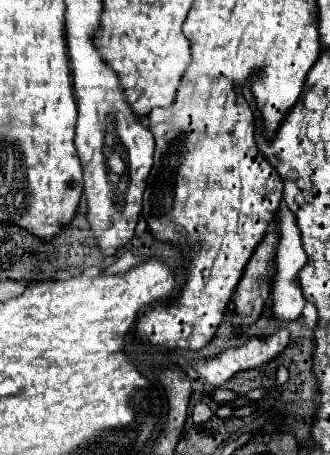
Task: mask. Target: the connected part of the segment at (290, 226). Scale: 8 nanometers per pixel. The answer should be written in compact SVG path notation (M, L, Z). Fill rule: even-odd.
M289 209L277 213L281 217L281 245L277 251L277 277L273 277L273 313L277 319L299 319L305 297L297 281L299 271L307 263L307 255L301 247L301 233L295 217Z

